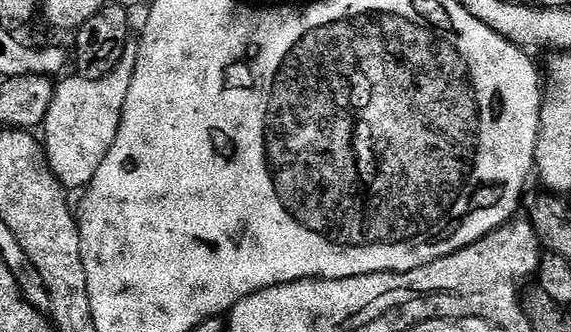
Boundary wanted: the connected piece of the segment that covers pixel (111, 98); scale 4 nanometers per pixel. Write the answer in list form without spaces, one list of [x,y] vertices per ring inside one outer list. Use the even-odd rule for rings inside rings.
[[[71,76],[57,83],[52,108],[48,108],[44,123],[44,145],[50,171],[67,191],[81,191],[89,187],[104,156],[116,140],[116,132],[122,123],[124,100],[130,87],[129,77],[118,77],[107,76],[89,82],[86,78]]]

